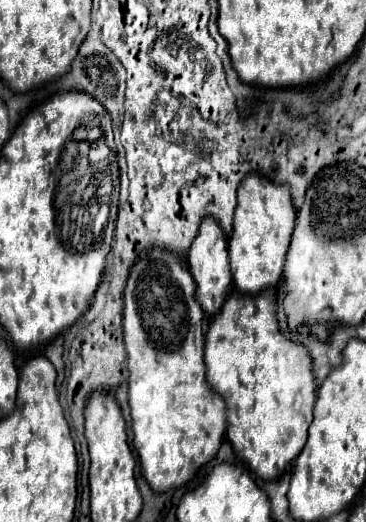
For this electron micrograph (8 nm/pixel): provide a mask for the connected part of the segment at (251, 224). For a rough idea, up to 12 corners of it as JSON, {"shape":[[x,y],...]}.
{"shape":[[239,184],[229,238],[233,284],[279,284],[295,226],[287,184]]}

